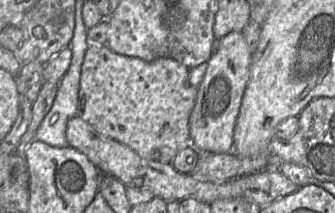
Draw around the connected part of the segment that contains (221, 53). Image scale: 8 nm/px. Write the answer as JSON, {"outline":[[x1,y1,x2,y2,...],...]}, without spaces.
{"outline":[[230,32,217,41,197,88,195,105,189,118,190,143,198,152,232,152,234,128,249,80,251,60,252,52,242,32]]}

